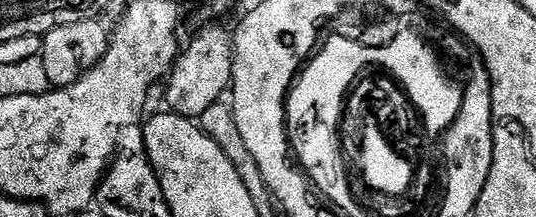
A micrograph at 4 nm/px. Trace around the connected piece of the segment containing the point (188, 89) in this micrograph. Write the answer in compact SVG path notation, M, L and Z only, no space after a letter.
M209 22L205 29L194 38L189 44L189 49L182 51L178 55L176 64L173 65L172 72L167 77L167 83L164 85L165 96L169 99L168 107L176 112L178 116L187 116L190 118L200 118L203 110L207 106L218 103L221 96L230 91L233 82L233 32L225 29L221 22Z

